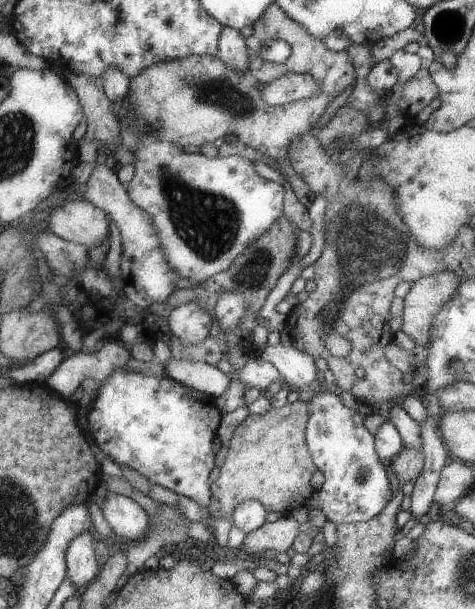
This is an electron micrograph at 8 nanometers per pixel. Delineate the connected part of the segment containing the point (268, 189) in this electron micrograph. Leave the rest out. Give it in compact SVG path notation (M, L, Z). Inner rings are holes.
M146 134L140 136L133 155L135 174L127 183L127 195L151 216L166 262L178 273L178 277L203 281L225 271L243 248L266 233L282 215L283 186L275 179L271 181L259 176L253 170L252 162L245 157L211 158Z

